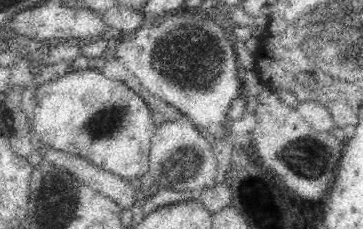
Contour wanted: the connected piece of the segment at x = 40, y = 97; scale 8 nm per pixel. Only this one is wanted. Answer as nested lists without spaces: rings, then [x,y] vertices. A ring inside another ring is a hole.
[[[92,66],[79,72],[41,83],[33,91],[33,124],[43,143],[65,153],[71,152],[113,175],[141,178],[148,172],[149,147],[155,133],[146,99],[119,80],[110,79]]]

